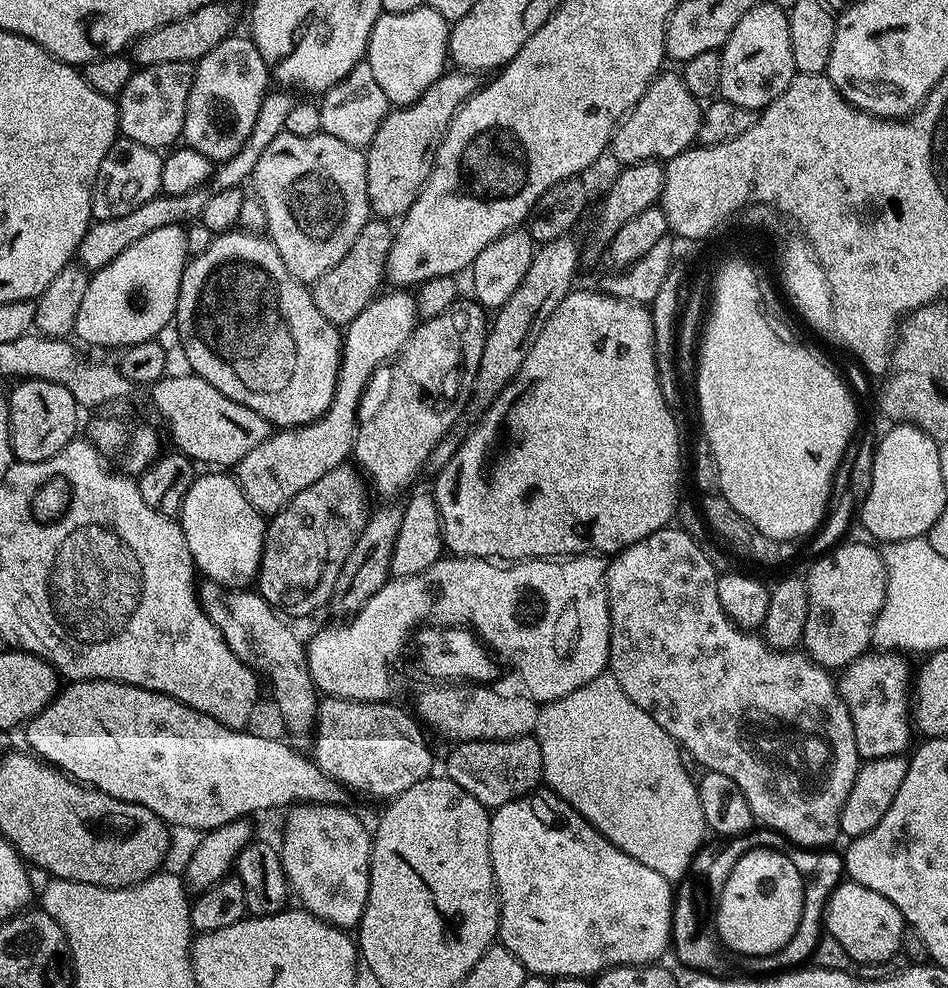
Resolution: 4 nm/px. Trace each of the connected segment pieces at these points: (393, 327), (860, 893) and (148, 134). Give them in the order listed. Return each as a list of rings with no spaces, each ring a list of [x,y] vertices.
[[[408,290],[388,291],[392,292],[384,292],[372,299],[343,329],[336,397],[330,402],[328,412],[299,428],[273,431],[264,439],[262,446],[254,446],[246,458],[234,465],[234,475],[240,488],[261,514],[275,514],[287,508],[288,503],[302,494],[306,486],[318,482],[322,474],[349,459],[358,427],[356,411],[360,408],[360,399],[364,396],[368,379],[379,370],[380,364],[387,365],[400,355],[401,348],[410,339],[418,323],[415,295]]]
[[[845,879],[830,894],[824,911],[824,932],[833,936],[850,954],[856,964],[886,962],[901,951],[900,943],[904,940],[906,925],[898,906],[890,898],[882,898],[875,890],[866,890],[858,882]]]
[[[162,62],[137,67],[130,82],[126,82],[126,90],[122,90],[118,98],[119,135],[147,148],[171,149],[184,135],[186,104],[195,73],[195,67],[186,62]]]

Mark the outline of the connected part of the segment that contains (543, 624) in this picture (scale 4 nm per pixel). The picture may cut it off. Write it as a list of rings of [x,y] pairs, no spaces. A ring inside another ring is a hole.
[[[448,554],[436,560],[434,566],[422,570],[422,574],[389,578],[382,586],[382,590],[378,590],[378,594],[374,594],[374,598],[370,598],[370,602],[366,602],[366,606],[362,606],[356,612],[351,613],[350,619],[347,622],[336,623],[340,624],[328,624],[325,628],[318,629],[317,632],[313,634],[312,641],[309,639],[306,644],[308,665],[310,666],[310,678],[315,682],[317,689],[319,689],[325,697],[337,696],[343,700],[391,701],[393,697],[395,697],[392,695],[396,692],[396,680],[388,673],[388,660],[396,660],[399,658],[400,651],[402,651],[407,644],[409,647],[410,637],[417,629],[421,626],[467,626],[493,653],[498,654],[498,652],[501,652],[501,654],[520,671],[520,680],[524,683],[523,691],[531,696],[533,700],[537,702],[557,700],[566,694],[574,694],[574,690],[586,686],[586,682],[590,682],[594,678],[605,675],[606,669],[608,668],[610,630],[612,627],[610,626],[610,606],[608,605],[606,560],[603,555],[594,554],[591,560],[576,560],[575,563],[569,565],[530,564],[528,567],[501,571],[497,568],[491,568],[486,564],[477,563],[475,556],[453,556]]]

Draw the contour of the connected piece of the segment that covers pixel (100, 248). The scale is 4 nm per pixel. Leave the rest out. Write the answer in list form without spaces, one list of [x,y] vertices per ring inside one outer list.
[[[269,90],[262,98],[262,106],[258,106],[258,118],[254,121],[254,130],[250,130],[250,138],[234,154],[234,158],[221,160],[215,165],[210,181],[210,187],[195,188],[190,190],[190,194],[174,194],[165,196],[163,194],[150,198],[150,202],[142,202],[138,210],[130,210],[130,214],[122,214],[122,218],[110,218],[109,220],[97,220],[89,224],[86,234],[82,238],[78,249],[79,263],[88,269],[89,273],[98,271],[102,266],[110,266],[122,250],[129,246],[134,246],[138,238],[146,238],[146,234],[154,230],[162,230],[162,226],[188,226],[193,222],[199,221],[202,214],[202,206],[210,202],[213,192],[218,190],[230,190],[240,188],[244,183],[251,181],[254,166],[258,166],[258,158],[262,158],[262,153],[266,151],[266,146],[278,138],[278,134],[285,132],[286,118],[290,114],[294,103],[294,96],[288,90]]]

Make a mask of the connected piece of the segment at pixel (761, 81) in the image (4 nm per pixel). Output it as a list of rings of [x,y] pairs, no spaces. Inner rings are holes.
[[[758,2],[738,21],[720,52],[722,82],[719,95],[743,108],[763,110],[797,75],[794,46],[790,46],[788,12],[774,2]]]

